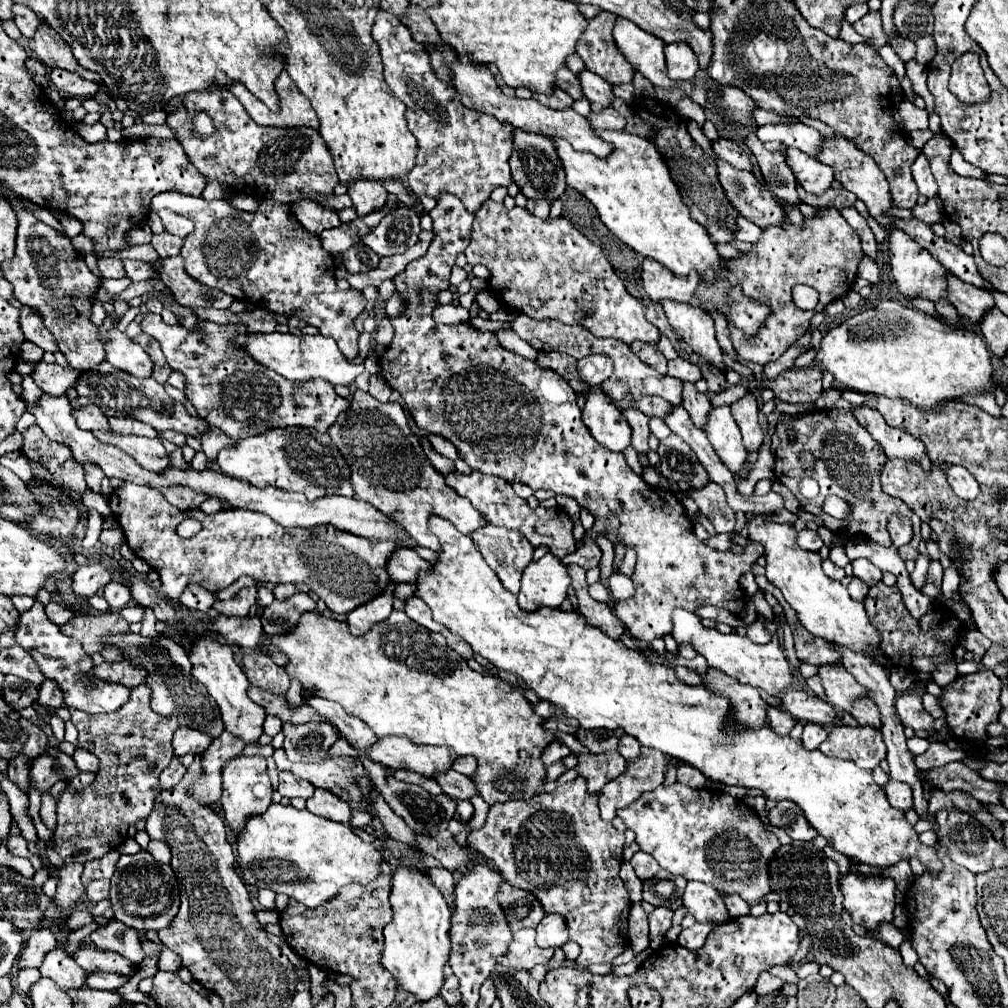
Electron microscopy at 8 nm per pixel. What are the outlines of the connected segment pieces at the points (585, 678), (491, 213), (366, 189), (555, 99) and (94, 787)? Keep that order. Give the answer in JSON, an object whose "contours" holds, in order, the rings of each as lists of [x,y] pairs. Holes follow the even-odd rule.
{"contours":[[[[430,517],[430,531],[438,535],[442,545],[440,563],[434,565],[432,573],[420,573],[416,589],[418,597],[422,597],[424,603],[432,609],[434,621],[460,635],[480,657],[488,659],[496,669],[522,677],[528,689],[532,689],[542,701],[562,707],[564,715],[576,719],[584,729],[614,731],[622,727],[628,735],[638,739],[640,745],[658,749],[678,761],[690,763],[714,781],[720,781],[724,785],[758,789],[764,793],[764,797],[772,801],[790,799],[804,811],[808,823],[812,823],[812,827],[828,839],[828,845],[834,851],[844,853],[852,861],[884,869],[896,865],[900,859],[918,857],[928,871],[942,871],[944,865],[938,859],[936,849],[920,843],[918,833],[906,821],[904,811],[894,809],[888,803],[882,787],[874,783],[872,771],[860,769],[852,761],[826,757],[818,749],[810,753],[802,747],[800,739],[792,739],[788,735],[780,737],[770,727],[758,731],[736,729],[728,723],[730,701],[726,697],[718,697],[706,687],[682,683],[676,677],[674,669],[666,665],[650,665],[644,655],[630,651],[620,641],[606,637],[600,629],[588,625],[586,619],[576,611],[562,611],[550,607],[542,607],[532,613],[522,611],[518,607],[516,595],[504,589],[504,585],[482,559],[470,537],[462,535],[454,525],[450,525],[450,521],[442,517]],[[722,737],[732,737],[732,741],[724,749]]],[[[488,199],[474,215],[472,241],[464,253],[468,264],[474,266],[482,263],[488,267],[492,275],[488,283],[494,291],[503,291],[502,297],[506,305],[518,309],[520,313],[526,313],[532,319],[543,320],[550,317],[562,321],[564,325],[584,325],[597,338],[620,339],[628,345],[632,341],[660,341],[660,331],[646,321],[644,307],[626,291],[622,279],[614,273],[602,251],[594,243],[590,243],[578,229],[574,229],[572,223],[564,217],[542,221],[522,207],[506,209],[502,203]]],[[[368,179],[350,183],[348,195],[354,201],[354,209],[356,209],[358,217],[364,217],[364,215],[368,215],[372,211],[378,211],[380,207],[386,205],[386,199],[388,199],[388,193],[382,187],[382,183],[368,181]]],[[[554,89],[554,93],[550,95],[542,95],[542,93],[534,93],[532,99],[536,99],[538,103],[550,107],[550,109],[566,109],[572,105],[572,97],[568,93],[564,93],[562,89]]],[[[138,685],[130,701],[114,713],[102,713],[98,717],[76,709],[70,709],[70,713],[78,729],[80,747],[100,759],[100,769],[90,787],[78,791],[64,787],[60,793],[54,849],[64,861],[86,863],[118,849],[128,839],[128,827],[150,815],[154,799],[162,791],[158,777],[174,757],[172,735],[180,725],[174,717],[162,717],[152,711],[148,685]]]]}

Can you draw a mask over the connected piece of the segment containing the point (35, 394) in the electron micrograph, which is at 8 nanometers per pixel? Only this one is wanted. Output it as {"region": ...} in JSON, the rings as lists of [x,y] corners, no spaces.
{"region":[[[22,377],[22,399],[26,399],[26,401],[30,401],[30,403],[36,403],[38,401],[38,397],[42,395],[42,391],[38,389],[38,385],[34,383],[34,379],[32,377]]]}

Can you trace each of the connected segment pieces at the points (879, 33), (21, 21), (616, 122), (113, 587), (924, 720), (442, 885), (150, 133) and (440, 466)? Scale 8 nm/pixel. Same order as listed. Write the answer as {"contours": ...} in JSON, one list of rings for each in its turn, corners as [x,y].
{"contours":[[[[870,11],[866,17],[862,17],[856,23],[856,31],[862,37],[868,37],[868,45],[874,49],[880,49],[886,45],[886,35],[882,29],[882,19],[880,19],[878,11]]],[[[14,5],[12,11],[14,11],[14,15],[16,15],[14,21],[16,21],[18,29],[22,31],[22,35],[24,35],[26,39],[32,39],[34,33],[38,31],[38,27],[42,25],[42,19],[40,19],[38,15],[34,15],[26,5]]],[[[614,107],[604,109],[602,113],[590,113],[588,121],[594,129],[624,129],[626,121],[622,115],[618,115],[618,111]]],[[[110,581],[104,587],[104,599],[112,607],[112,611],[120,611],[120,609],[124,609],[130,603],[130,589],[124,583]]],[[[902,693],[896,699],[896,713],[902,721],[904,727],[912,727],[914,731],[924,729],[926,733],[936,731],[934,725],[934,717],[922,707],[922,699],[916,693]]],[[[430,869],[430,879],[442,891],[448,907],[454,913],[454,875],[448,869]]],[[[134,123],[128,129],[122,129],[122,135],[128,139],[142,139],[142,137],[164,137],[172,139],[174,131],[168,125],[146,125],[146,123]]],[[[426,439],[422,441],[422,447],[424,447],[424,453],[426,453],[426,457],[430,459],[432,467],[434,467],[440,475],[446,475],[446,473],[452,473],[452,471],[454,471],[454,461],[450,461],[450,459],[446,459],[446,457],[438,455],[438,453],[428,445],[428,441],[426,441]]]]}

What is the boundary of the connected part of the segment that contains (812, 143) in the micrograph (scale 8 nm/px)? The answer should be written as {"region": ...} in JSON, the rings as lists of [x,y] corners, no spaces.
{"region":[[[800,121],[762,125],[762,127],[758,127],[756,135],[762,141],[780,141],[788,147],[796,147],[796,149],[808,153],[810,157],[816,157],[820,145],[822,145],[820,133]]]}

